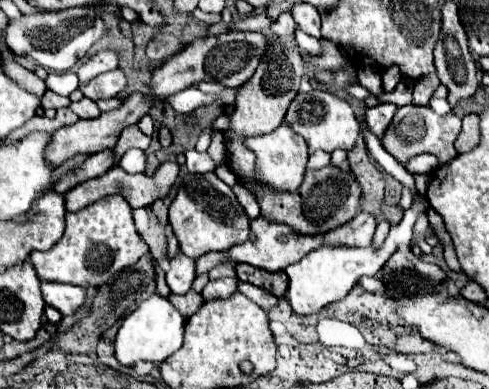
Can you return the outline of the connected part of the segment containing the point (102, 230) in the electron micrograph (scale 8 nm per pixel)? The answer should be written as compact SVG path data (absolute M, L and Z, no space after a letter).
M105 196L99 202L67 214L67 226L63 238L47 252L31 252L29 260L45 282L67 282L81 288L101 286L113 274L135 264L143 254L149 254L147 244L141 240L133 226L131 206L123 196Z

